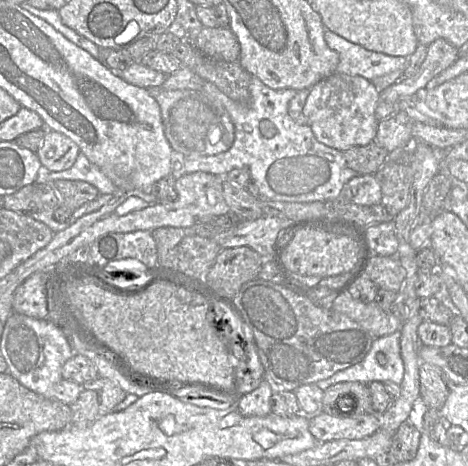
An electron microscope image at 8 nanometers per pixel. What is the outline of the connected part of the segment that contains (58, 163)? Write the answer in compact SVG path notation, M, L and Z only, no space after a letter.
M45 129L43 142L36 152L42 166L51 172L67 170L75 163L79 146L61 132Z

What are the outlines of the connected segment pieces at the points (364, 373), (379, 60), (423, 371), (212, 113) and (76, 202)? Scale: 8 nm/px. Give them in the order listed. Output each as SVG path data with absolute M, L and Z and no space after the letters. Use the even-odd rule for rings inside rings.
M397 331L375 338L363 360L327 379L318 381L317 386L325 391L340 382L360 382L368 385L373 381L387 380L400 385L404 378L404 363L401 357L399 333L400 331Z
M330 29L324 30L324 39L328 47L339 55L336 73L361 76L371 81L396 70L404 71L408 64L407 57L367 50Z
M421 363L420 375L420 400L422 404L437 411L444 406L452 384L444 371L432 364Z
M161 86L147 89L160 106L164 134L172 149L184 158L212 156L227 151L234 141L234 125L219 102L210 102L200 92L182 89L165 90Z
M55 180L52 188L61 206L54 213L57 221L66 220L71 212L84 203L93 201L100 194L93 185L77 180Z

